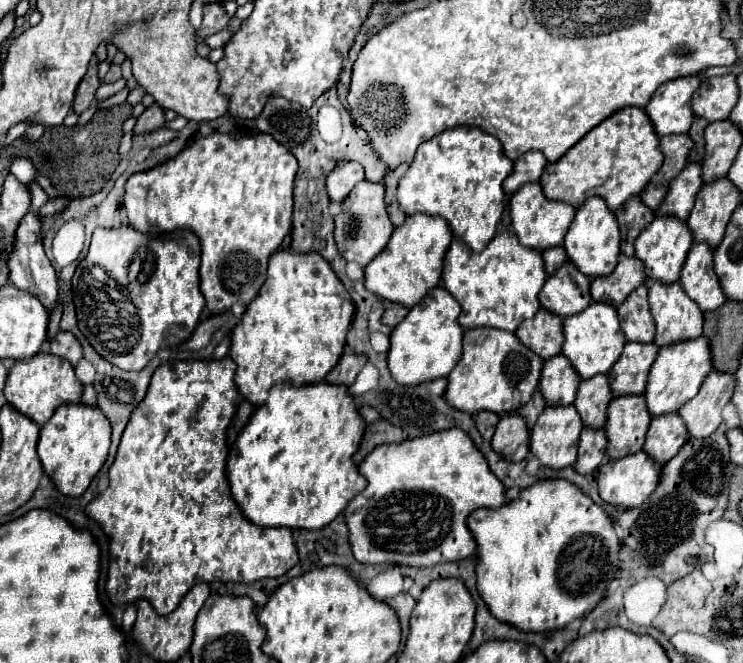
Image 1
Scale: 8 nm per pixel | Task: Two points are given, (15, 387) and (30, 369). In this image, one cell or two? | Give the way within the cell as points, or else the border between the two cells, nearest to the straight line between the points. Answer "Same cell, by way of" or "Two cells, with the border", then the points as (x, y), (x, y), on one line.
Same cell, by way of (16, 383)

